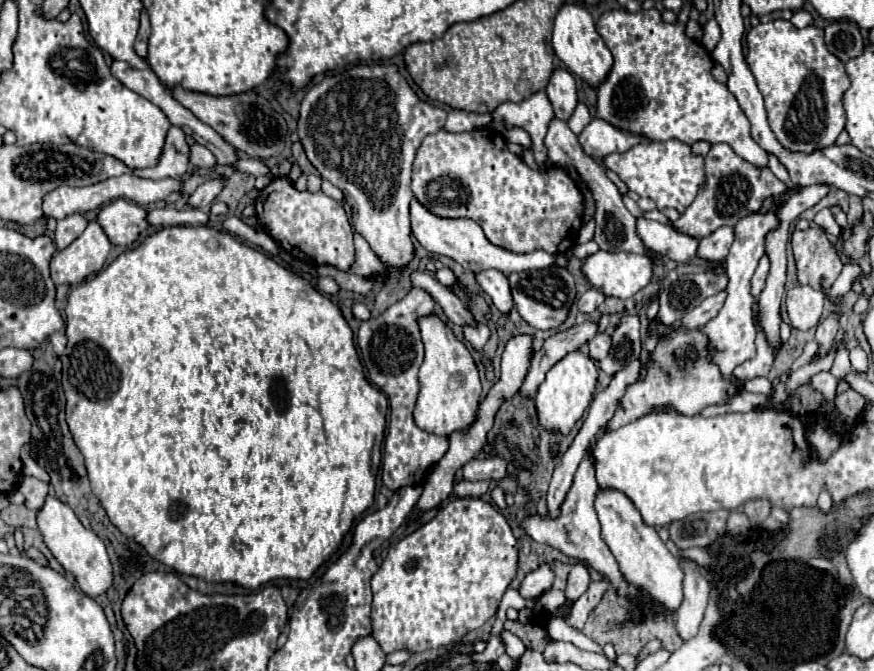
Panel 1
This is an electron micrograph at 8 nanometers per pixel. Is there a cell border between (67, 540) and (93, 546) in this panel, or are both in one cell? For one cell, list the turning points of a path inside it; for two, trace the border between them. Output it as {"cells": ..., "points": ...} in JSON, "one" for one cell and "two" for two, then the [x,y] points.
{"cells":"one","points":[[80,540]]}

